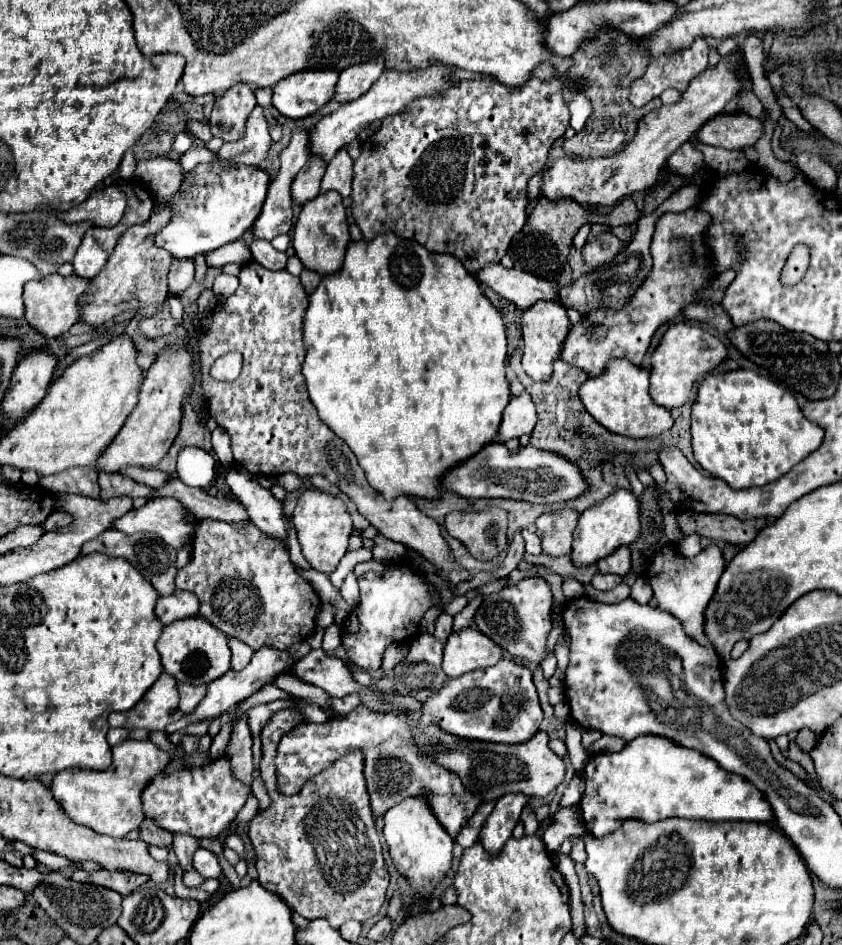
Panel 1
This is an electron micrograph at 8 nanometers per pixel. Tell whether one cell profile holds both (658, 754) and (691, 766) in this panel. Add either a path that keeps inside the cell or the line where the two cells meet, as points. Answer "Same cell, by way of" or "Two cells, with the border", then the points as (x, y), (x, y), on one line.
Same cell, by way of (675, 762)

